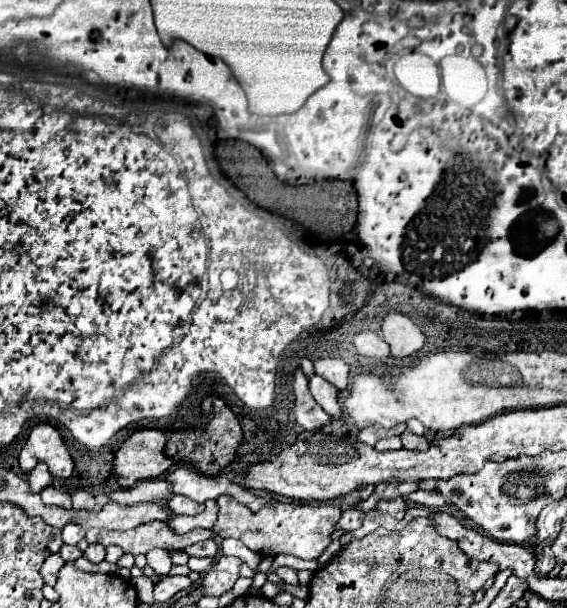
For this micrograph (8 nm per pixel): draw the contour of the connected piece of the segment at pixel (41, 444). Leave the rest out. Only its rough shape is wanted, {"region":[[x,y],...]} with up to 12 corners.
{"region":[[36,424],[20,452],[20,468],[48,464],[52,476],[70,478],[72,456],[60,432]]}

